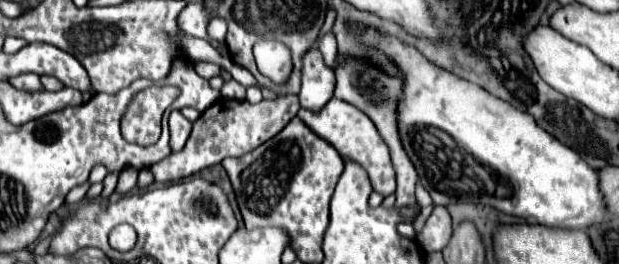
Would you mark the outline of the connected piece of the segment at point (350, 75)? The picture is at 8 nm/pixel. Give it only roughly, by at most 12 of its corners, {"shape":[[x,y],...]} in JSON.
{"shape":[[342,53],[334,97],[366,113],[390,147],[398,207],[418,181],[398,133],[402,77]]}

